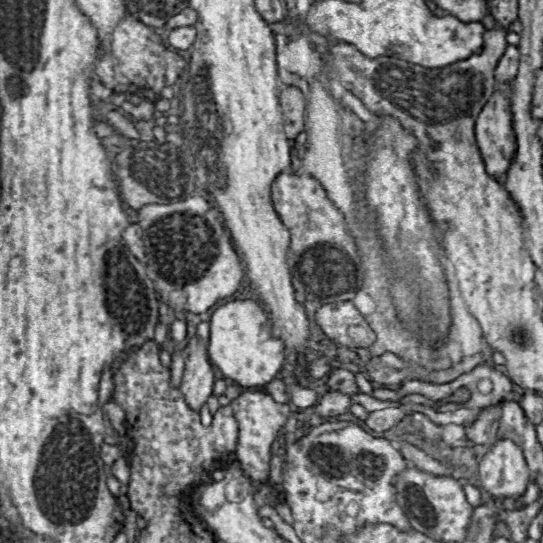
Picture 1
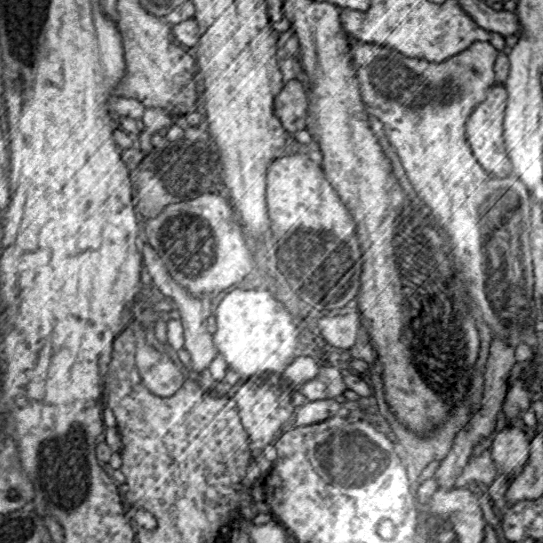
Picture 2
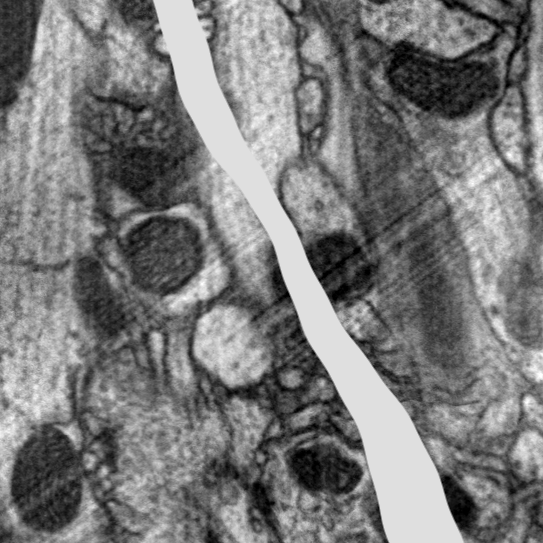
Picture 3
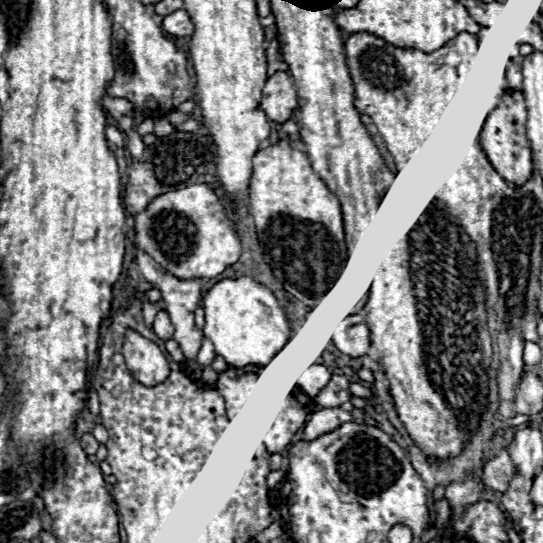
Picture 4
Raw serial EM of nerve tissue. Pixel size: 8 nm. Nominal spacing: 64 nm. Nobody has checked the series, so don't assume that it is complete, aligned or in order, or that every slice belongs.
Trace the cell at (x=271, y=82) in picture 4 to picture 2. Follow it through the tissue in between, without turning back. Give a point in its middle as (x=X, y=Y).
(x=291, y=105)

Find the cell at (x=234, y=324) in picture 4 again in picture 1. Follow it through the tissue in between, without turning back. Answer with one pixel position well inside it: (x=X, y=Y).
(x=241, y=346)

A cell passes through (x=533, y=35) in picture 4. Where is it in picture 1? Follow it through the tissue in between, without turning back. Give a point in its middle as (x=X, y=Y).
(x=469, y=7)

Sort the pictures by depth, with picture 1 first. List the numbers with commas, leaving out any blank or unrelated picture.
1, 3, 2, 4

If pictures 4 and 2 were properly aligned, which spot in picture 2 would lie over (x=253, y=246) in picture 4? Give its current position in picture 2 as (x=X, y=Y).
(x=267, y=254)

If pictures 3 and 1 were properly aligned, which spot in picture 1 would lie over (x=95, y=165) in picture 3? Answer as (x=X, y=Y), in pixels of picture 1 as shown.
(x=116, y=157)

